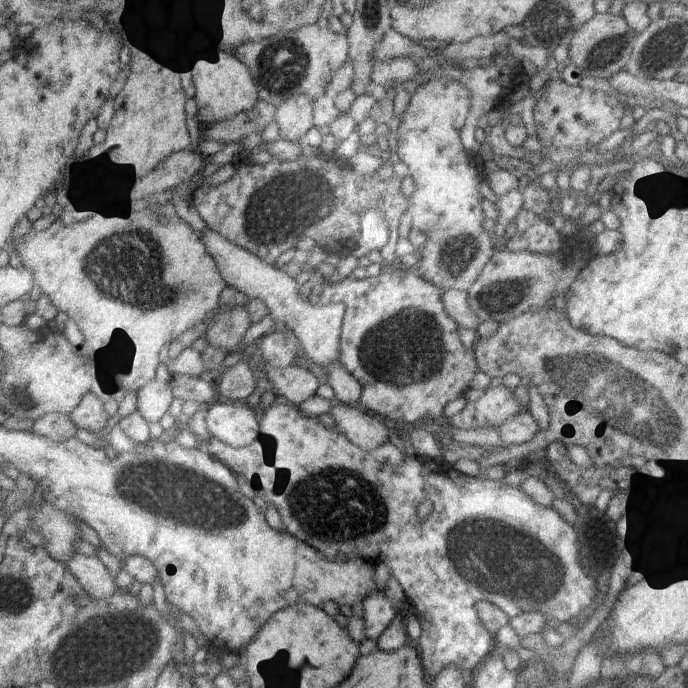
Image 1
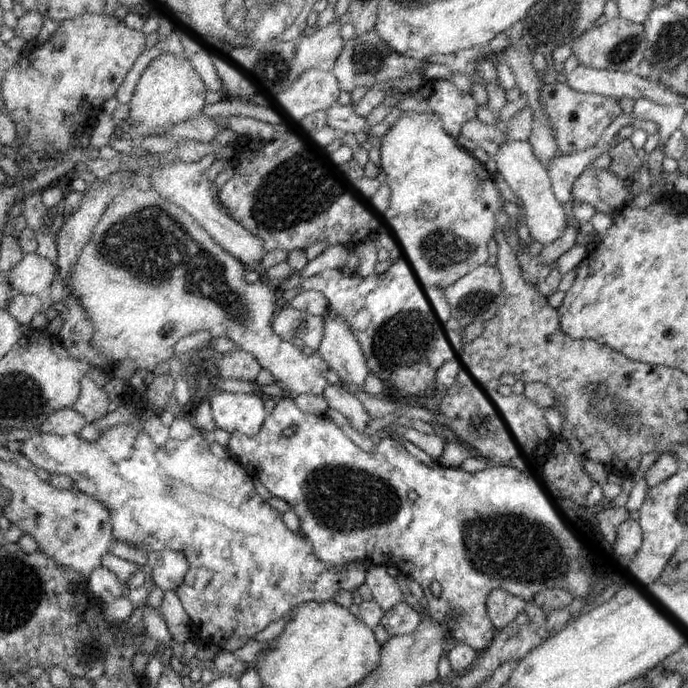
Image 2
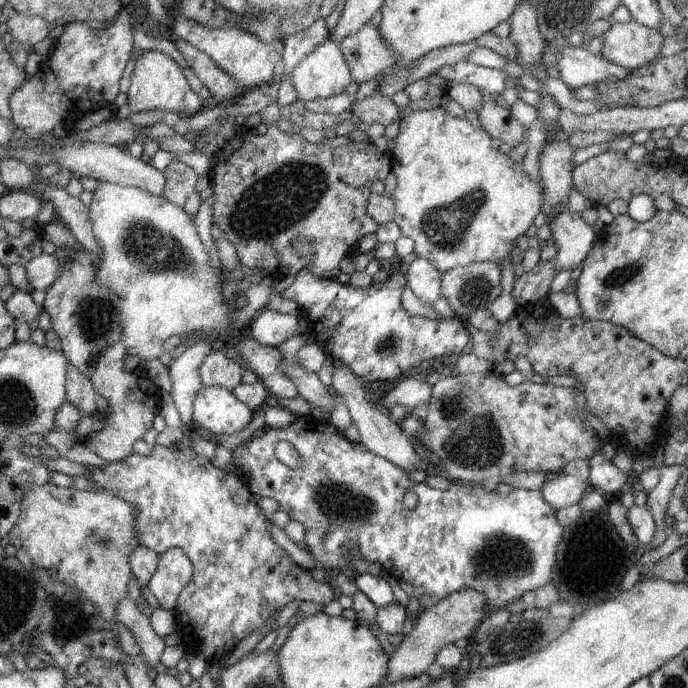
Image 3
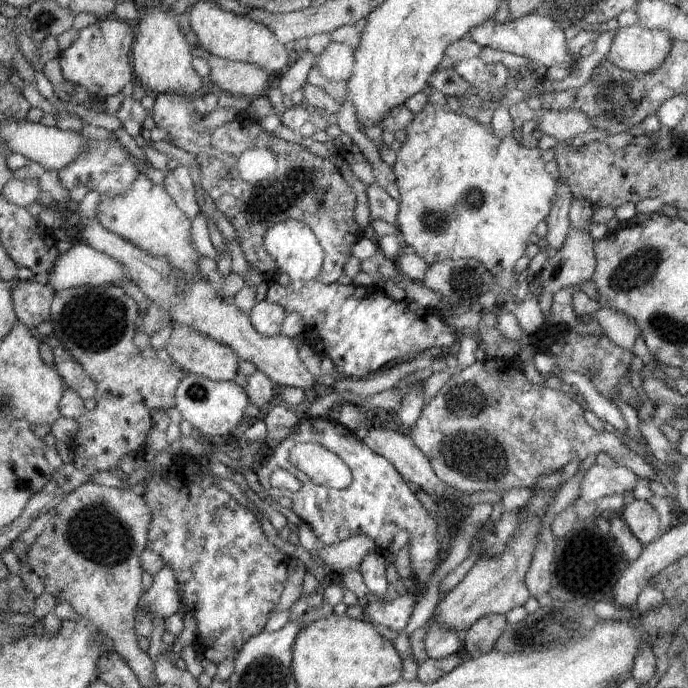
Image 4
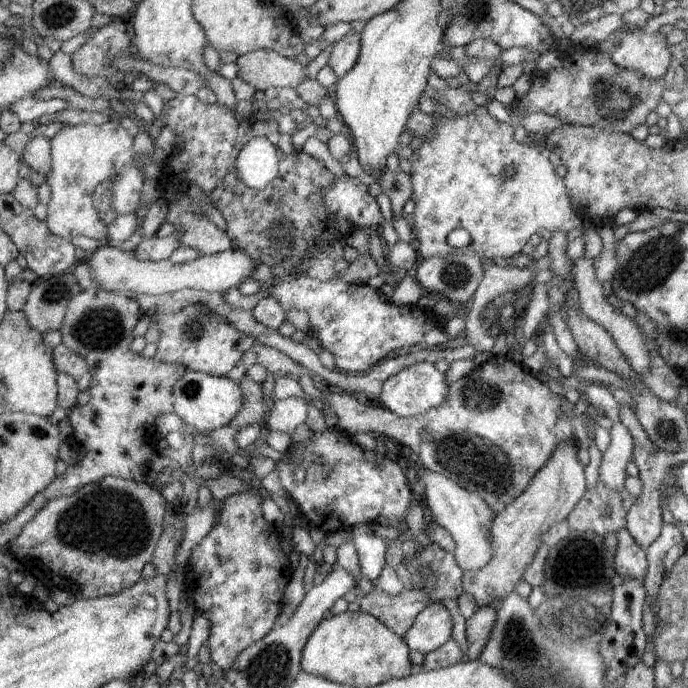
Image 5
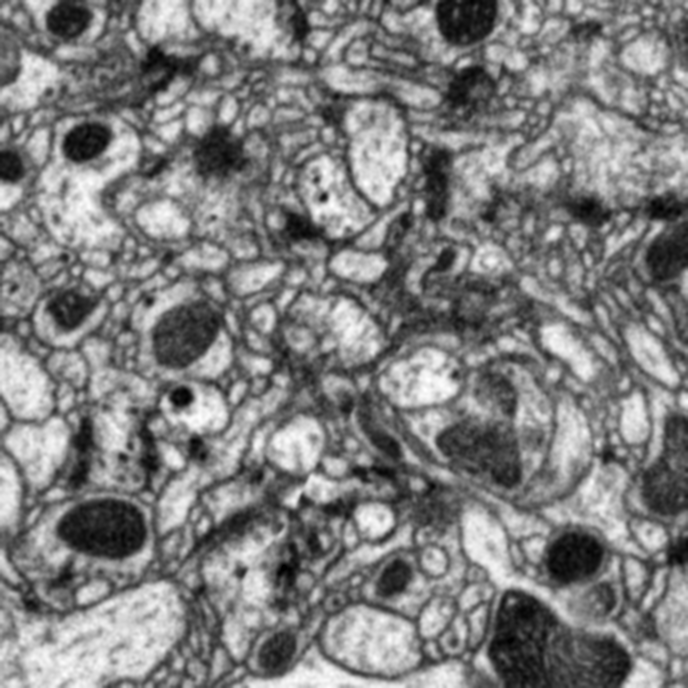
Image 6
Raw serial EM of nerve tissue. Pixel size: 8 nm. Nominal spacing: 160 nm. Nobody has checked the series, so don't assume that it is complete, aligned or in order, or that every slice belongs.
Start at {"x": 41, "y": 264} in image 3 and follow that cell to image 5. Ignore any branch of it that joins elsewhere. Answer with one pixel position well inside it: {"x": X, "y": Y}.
{"x": 115, "y": 270}

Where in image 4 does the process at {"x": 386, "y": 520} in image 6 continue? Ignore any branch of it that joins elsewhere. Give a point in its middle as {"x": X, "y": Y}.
{"x": 373, "y": 570}

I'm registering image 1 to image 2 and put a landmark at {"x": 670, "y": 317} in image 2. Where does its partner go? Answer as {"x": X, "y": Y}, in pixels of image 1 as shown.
{"x": 681, "y": 308}

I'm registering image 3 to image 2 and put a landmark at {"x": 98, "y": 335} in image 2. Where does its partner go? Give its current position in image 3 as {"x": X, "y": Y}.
{"x": 92, "y": 340}

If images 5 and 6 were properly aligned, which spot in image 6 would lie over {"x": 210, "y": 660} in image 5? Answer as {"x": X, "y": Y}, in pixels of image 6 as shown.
{"x": 214, "y": 651}

